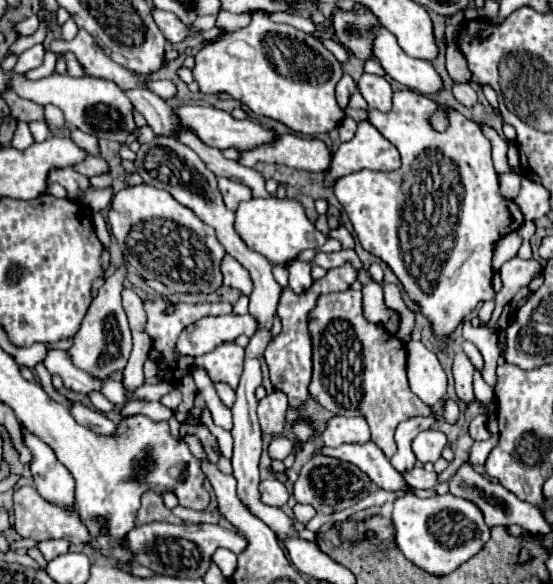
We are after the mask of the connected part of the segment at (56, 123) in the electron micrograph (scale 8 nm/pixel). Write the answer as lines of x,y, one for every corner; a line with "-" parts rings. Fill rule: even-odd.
45,106
45,118
47,118
47,126
51,128
51,132
61,134
65,126
65,116
61,116
61,110
55,106

